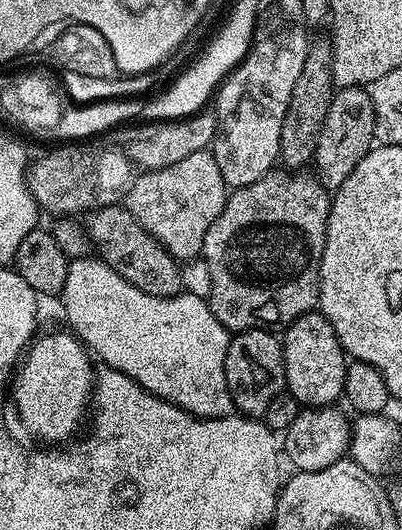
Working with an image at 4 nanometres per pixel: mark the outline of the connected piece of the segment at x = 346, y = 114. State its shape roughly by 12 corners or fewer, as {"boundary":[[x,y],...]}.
{"boundary":[[337,88],[312,163],[327,190],[375,144],[373,97]]}

